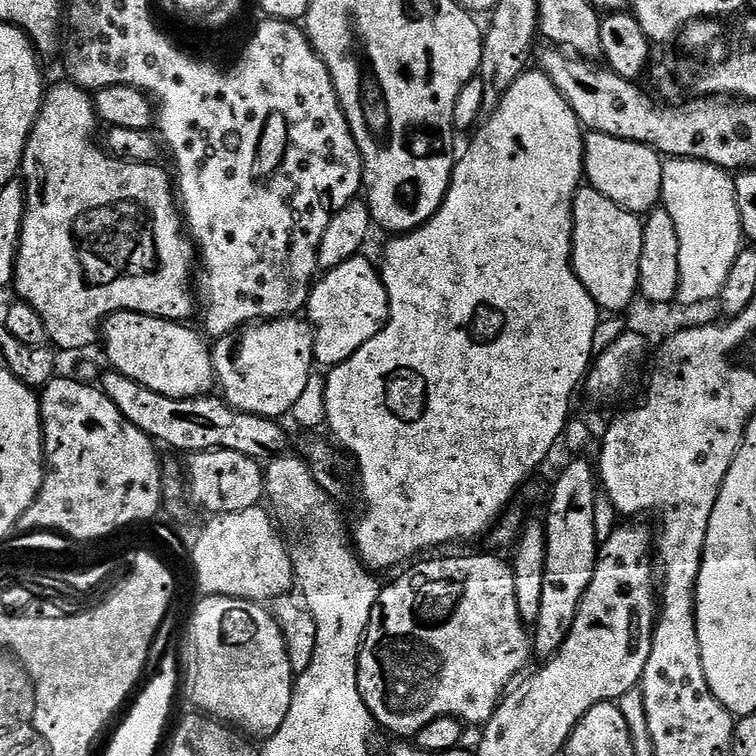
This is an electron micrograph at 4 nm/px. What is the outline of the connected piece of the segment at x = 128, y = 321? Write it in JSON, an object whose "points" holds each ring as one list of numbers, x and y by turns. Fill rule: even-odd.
{"points":[[115,312,105,318,102,325,102,344,104,352,115,371,126,378,146,386,163,396,187,400,207,393,213,387,212,354,209,345,204,345,205,337,198,336,187,323,163,320,157,316,147,316,141,312]]}

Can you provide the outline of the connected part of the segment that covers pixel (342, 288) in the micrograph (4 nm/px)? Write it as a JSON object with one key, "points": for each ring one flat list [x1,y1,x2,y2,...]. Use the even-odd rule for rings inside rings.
{"points":[[357,254,327,269,313,283,308,294,306,319,312,325,317,365,335,366,349,360,359,348,370,342,370,338,374,338,374,334,384,329,388,320,388,292,380,281,377,265,373,261,371,264,364,254]]}

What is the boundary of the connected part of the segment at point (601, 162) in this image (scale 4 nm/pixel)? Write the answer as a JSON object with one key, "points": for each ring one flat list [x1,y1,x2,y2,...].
{"points":[[588,132,585,135,584,174,587,183,598,190,598,194,606,194,610,202,618,202,622,210,633,212,638,217,643,217,661,203,663,169,664,160,650,146,610,138,610,134]]}

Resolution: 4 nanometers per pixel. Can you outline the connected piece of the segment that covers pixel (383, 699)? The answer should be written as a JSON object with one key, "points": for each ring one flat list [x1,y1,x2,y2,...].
{"points":[[496,556,428,559,432,558,421,559,424,560,421,564,413,563,404,570,409,572,401,571,401,576,393,584,385,583,381,587,356,663,358,690,373,721,379,727,381,724,397,732,400,738,415,737,430,722,443,716,452,716,469,725,487,724,502,697,509,691,508,683,534,656,529,629,524,629,527,628,525,621,518,614,514,574,507,559,499,560]]}

